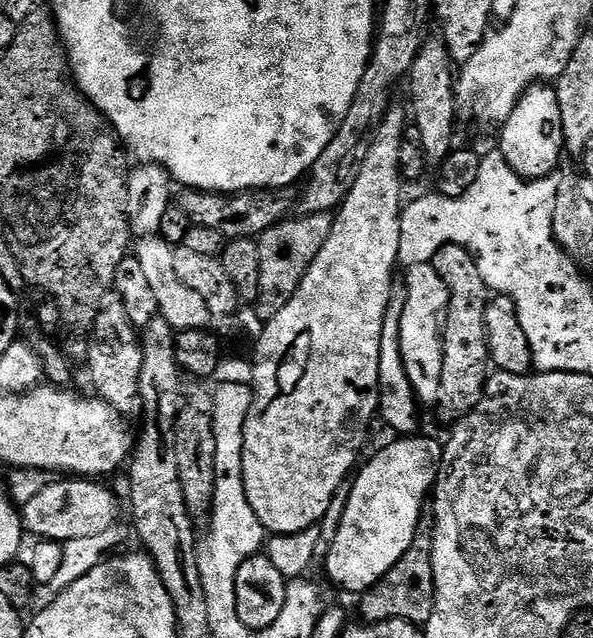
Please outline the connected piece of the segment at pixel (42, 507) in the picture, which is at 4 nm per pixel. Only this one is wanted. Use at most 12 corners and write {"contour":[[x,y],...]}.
{"contour":[[49,481],[23,506],[31,537],[63,544],[117,525],[99,481]]}

